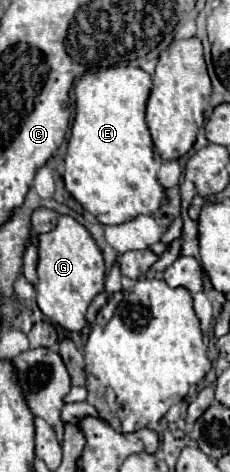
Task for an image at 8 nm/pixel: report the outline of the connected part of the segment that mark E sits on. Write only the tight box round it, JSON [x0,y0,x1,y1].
[64,65,164,225]

